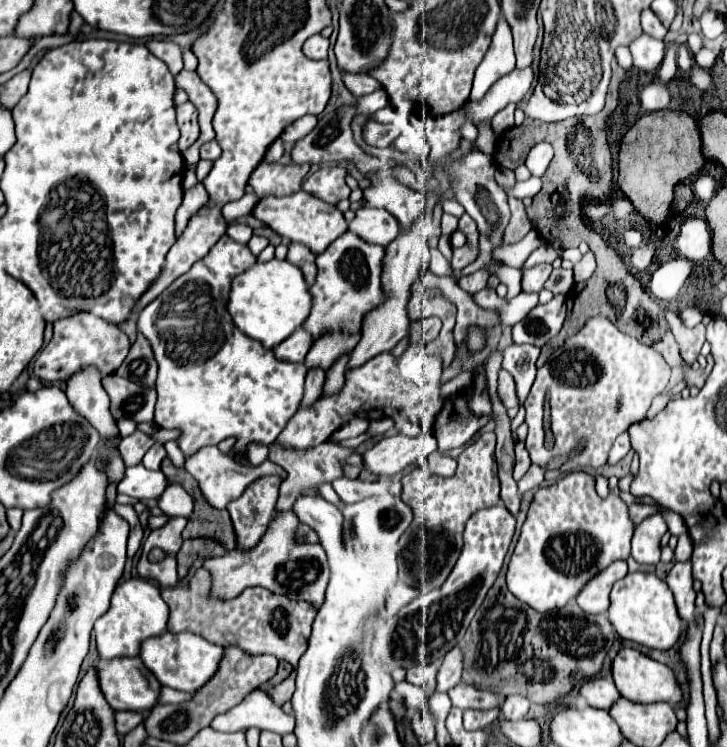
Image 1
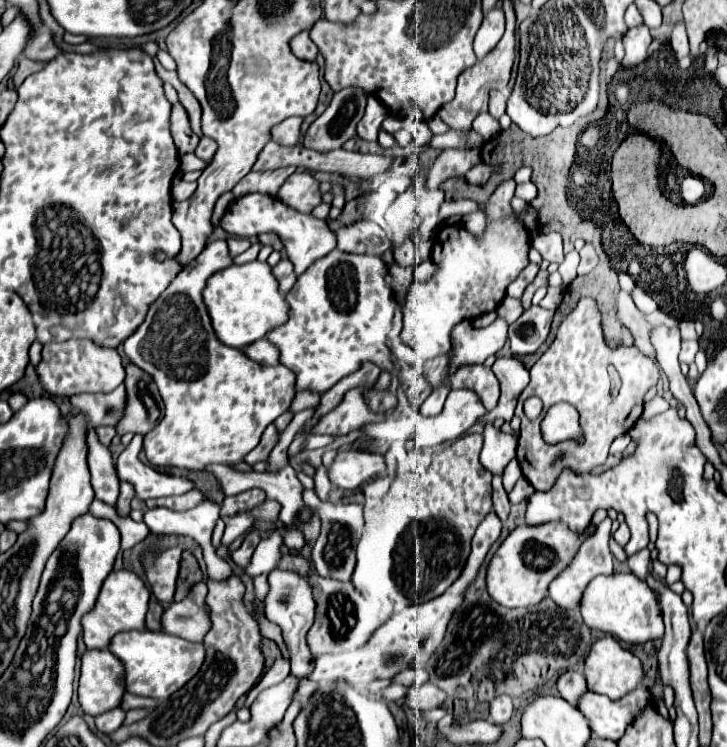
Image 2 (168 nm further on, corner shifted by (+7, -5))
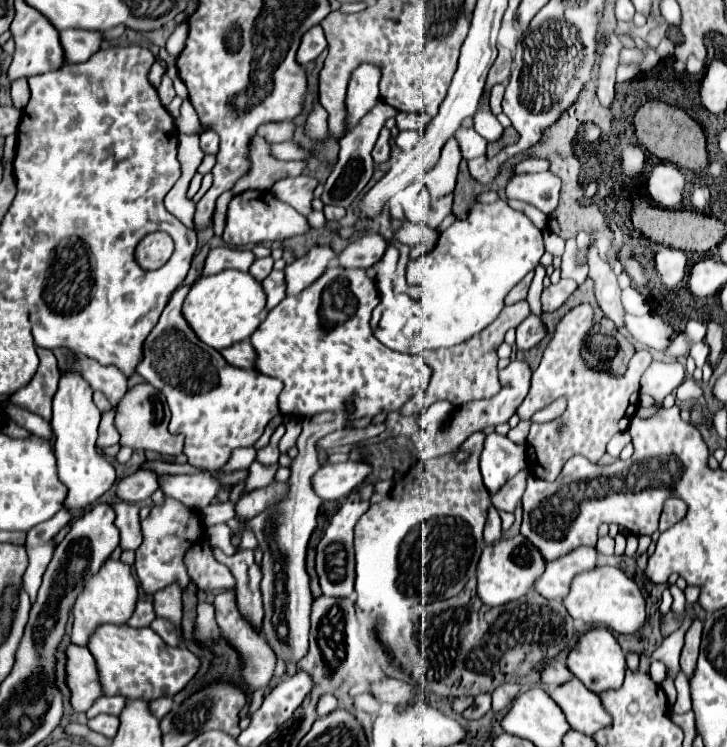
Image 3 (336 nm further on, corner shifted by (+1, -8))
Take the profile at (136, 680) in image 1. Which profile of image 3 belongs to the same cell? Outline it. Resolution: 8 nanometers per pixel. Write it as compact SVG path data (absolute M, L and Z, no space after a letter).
M70 644L68 656L68 686L72 692L72 706L76 712L88 712L90 706L104 696L98 678L98 668L92 652L86 646Z

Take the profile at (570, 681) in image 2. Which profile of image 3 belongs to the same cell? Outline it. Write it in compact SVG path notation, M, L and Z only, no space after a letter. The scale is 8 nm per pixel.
M558 660L546 664L546 668L540 672L540 680L548 686L562 686L564 682L568 682L572 678L574 678L574 674L568 670L568 666Z

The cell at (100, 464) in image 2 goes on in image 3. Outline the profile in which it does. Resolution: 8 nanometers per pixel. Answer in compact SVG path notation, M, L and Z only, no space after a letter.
M114 502L116 526L120 530L120 548L122 550L138 550L142 544L142 528L140 528L140 508L130 502Z

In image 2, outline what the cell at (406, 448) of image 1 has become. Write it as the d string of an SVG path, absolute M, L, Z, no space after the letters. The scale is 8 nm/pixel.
M340 451L328 467L328 477L334 487L354 491L372 477L384 475L386 463L382 455L366 451Z

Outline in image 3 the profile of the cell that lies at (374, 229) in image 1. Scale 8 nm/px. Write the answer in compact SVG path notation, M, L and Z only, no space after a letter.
M366 234L360 240L348 244L340 252L338 262L346 268L370 268L384 256L386 248L388 242L382 234Z

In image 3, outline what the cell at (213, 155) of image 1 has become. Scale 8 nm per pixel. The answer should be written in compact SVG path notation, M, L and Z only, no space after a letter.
M202 132L200 134L200 146L204 150L204 154L218 154L218 148L220 148L220 138L218 134L214 132Z

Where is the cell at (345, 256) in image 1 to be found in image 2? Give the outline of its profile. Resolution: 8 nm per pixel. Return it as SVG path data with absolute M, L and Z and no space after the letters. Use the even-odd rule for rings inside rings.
M334 249L334 251L328 253L326 257L318 259L316 263L312 263L312 265L298 277L298 281L294 283L294 287L284 295L284 299L286 299L286 303L288 303L288 311L290 311L290 313L288 313L288 321L286 321L284 325L280 325L280 327L274 327L274 331L268 331L266 341L272 341L272 345L280 351L280 365L288 367L288 369L296 375L296 391L312 391L312 393L322 395L322 393L328 391L332 385L336 385L342 377L346 377L346 375L350 375L350 373L354 373L354 371L358 371L358 369L362 367L362 363L374 363L374 365L380 367L382 371L392 373L392 375L396 377L396 381L398 381L400 387L406 385L406 371L408 371L408 365L406 365L404 361L396 359L396 357L390 353L390 349L386 347L386 335L388 335L388 331L390 331L390 321L392 321L392 317L394 317L396 301L390 299L392 293L390 293L390 289L386 289L386 283L384 283L384 279L382 279L384 273L386 273L386 265L384 265L384 261L382 261L380 257L372 257L372 255L352 255L352 253L344 253L344 251ZM374 279L382 279L382 289L380 289L380 293L378 293L378 289L376 289L376 285L374 285Z

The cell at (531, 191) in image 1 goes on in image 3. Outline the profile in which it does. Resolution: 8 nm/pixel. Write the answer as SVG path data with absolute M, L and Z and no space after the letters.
M552 172L540 174L514 174L506 186L506 196L512 200L522 200L544 214L550 214L558 206L560 178Z

